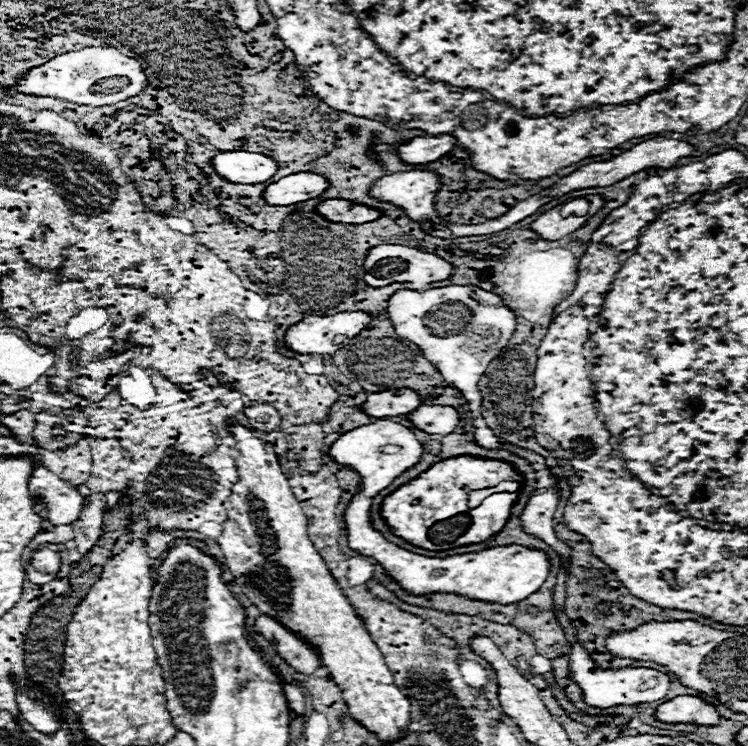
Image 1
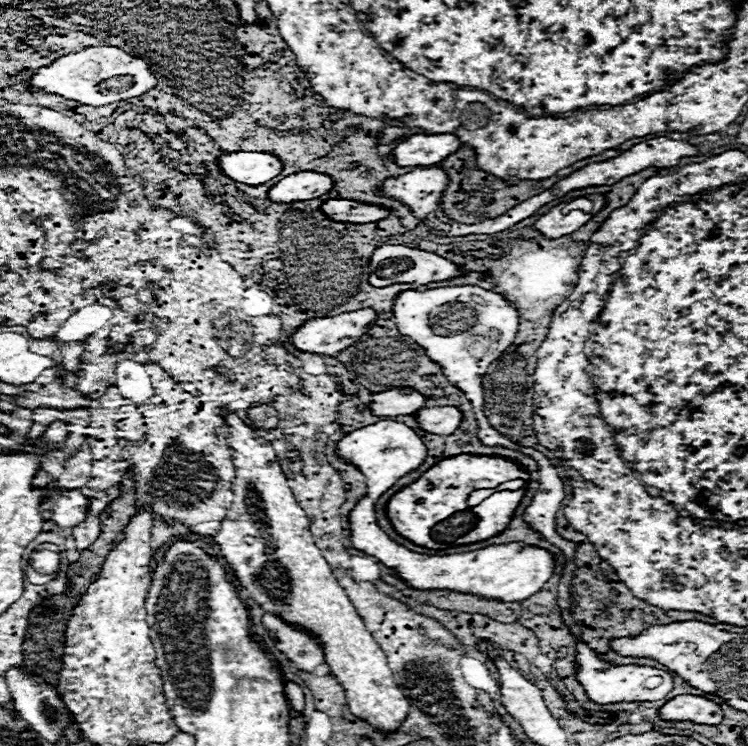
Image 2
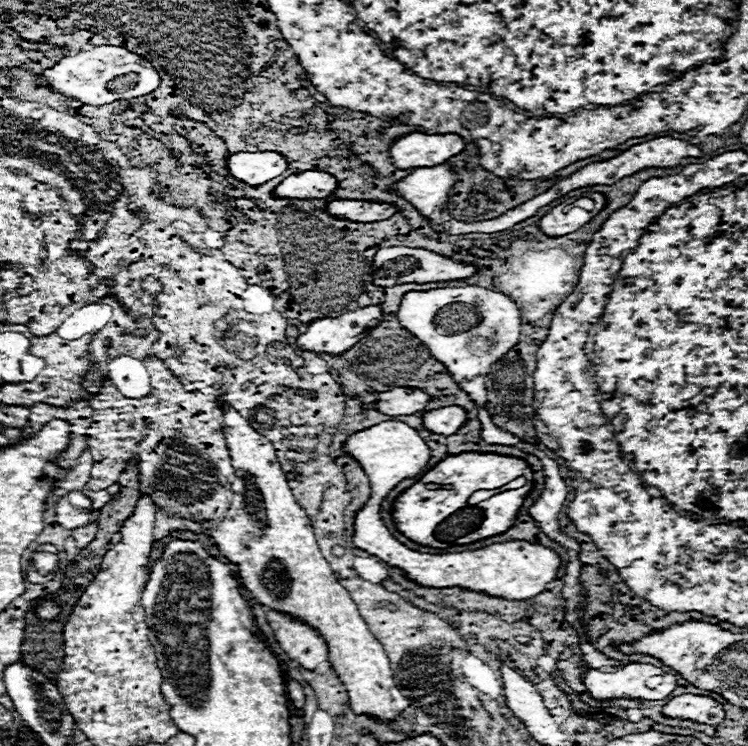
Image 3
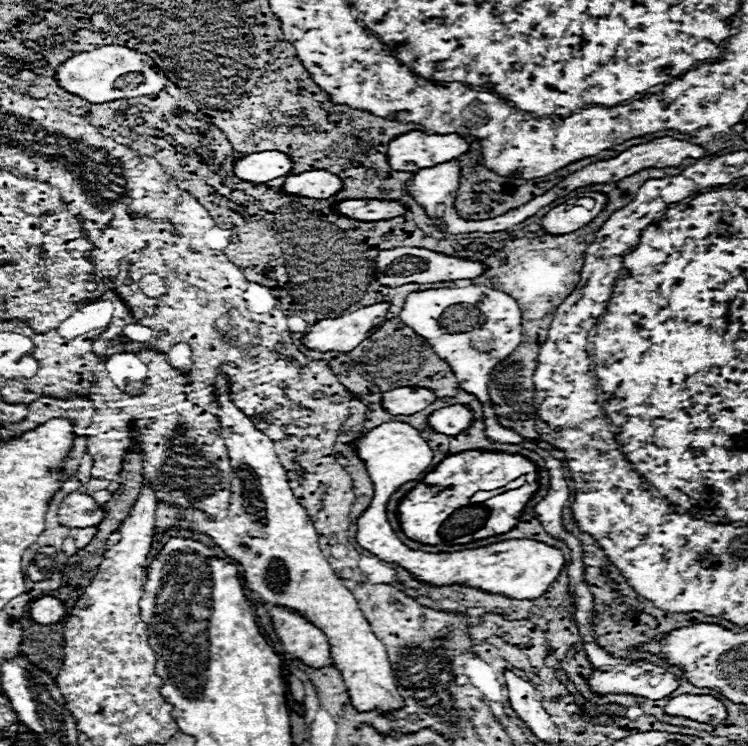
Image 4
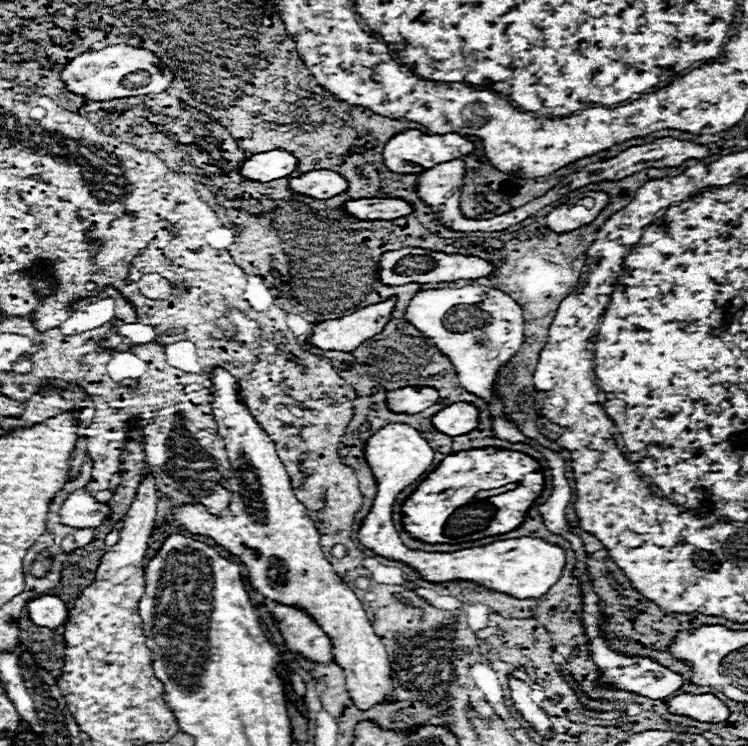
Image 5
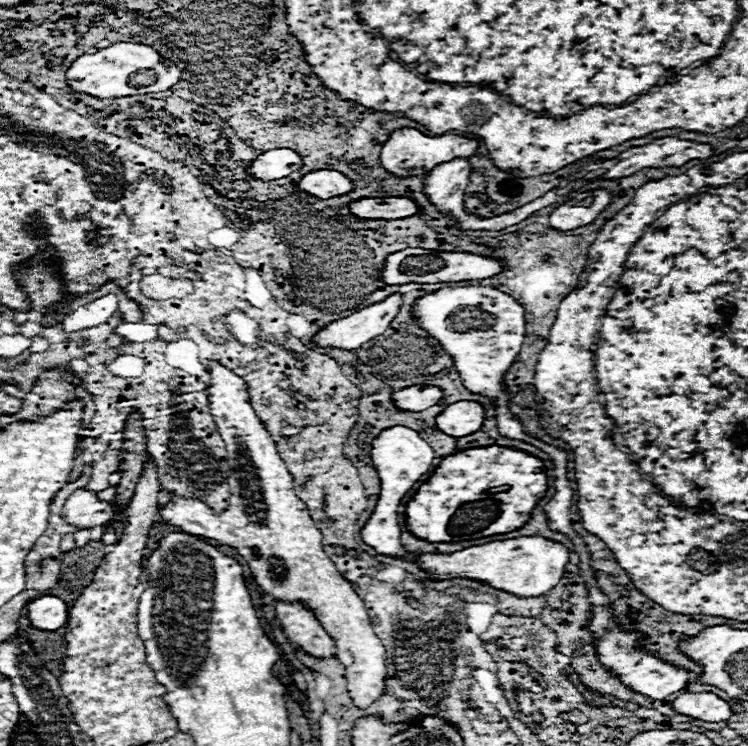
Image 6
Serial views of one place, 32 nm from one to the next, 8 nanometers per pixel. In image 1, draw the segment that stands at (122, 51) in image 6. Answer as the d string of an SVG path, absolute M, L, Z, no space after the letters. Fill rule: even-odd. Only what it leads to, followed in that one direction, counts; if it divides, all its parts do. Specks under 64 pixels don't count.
M82 48L82 50L60 54L42 66L30 68L12 86L4 88L4 92L8 94L20 92L20 94L30 94L30 96L52 96L52 98L74 102L78 106L106 106L106 104L116 104L120 100L140 94L144 86L146 86L146 78L138 62L122 56L114 48ZM114 76L128 78L128 84L118 92L94 92L92 90L92 86L98 84L98 80L114 78Z

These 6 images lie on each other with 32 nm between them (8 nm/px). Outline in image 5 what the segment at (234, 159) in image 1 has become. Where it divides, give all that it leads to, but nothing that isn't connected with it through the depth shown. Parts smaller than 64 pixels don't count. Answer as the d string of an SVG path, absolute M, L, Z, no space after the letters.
M268 150L260 154L252 154L240 166L240 174L248 180L256 182L270 182L282 176L290 176L296 170L298 160L284 150Z

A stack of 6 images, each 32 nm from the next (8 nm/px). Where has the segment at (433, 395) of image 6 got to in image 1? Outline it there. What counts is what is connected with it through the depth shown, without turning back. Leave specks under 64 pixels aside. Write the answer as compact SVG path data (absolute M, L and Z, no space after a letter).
M384 390L368 394L366 402L362 404L362 410L372 418L402 416L416 410L420 404L420 396L416 396L416 392L412 390Z

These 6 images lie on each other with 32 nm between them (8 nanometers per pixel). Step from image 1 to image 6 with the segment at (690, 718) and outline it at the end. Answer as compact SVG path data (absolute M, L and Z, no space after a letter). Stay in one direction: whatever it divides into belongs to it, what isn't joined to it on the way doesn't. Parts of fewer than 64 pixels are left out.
M686 692L672 700L672 710L704 722L724 722L732 716L730 706L712 692Z

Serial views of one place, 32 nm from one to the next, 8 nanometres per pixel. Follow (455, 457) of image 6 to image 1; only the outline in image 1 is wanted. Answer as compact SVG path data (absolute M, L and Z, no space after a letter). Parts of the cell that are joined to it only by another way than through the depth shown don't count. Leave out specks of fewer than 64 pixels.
M456 456L456 460L444 460L434 464L418 478L402 484L398 490L388 494L380 504L380 516L396 536L424 550L442 552L466 544L478 544L504 528L510 510L518 498L518 492L492 494L474 510L466 506L468 492L520 478L522 476L516 474L514 468L506 462L472 460L472 456Z

